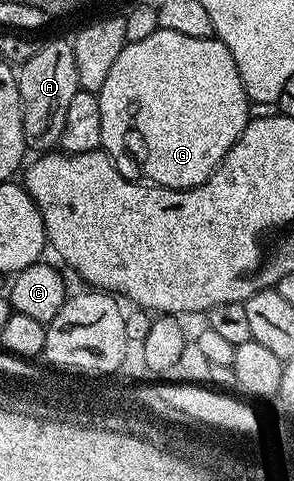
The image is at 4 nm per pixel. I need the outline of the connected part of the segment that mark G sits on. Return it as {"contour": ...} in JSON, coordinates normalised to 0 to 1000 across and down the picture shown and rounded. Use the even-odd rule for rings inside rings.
{"contour":[[[541,58],[507,79],[480,79],[480,87],[432,89],[398,112],[398,129],[371,143],[357,160],[357,179],[330,195],[344,220],[344,301],[367,318],[418,316],[435,308],[473,331],[486,358],[517,385],[548,391],[667,391],[684,387],[738,353],[738,345],[772,326],[779,312],[813,293],[813,281],[840,266],[847,247],[847,210],[840,189],[827,185],[820,154],[806,146],[806,129],[793,129],[793,112],[741,79],[643,79],[643,71],[602,71],[602,62]]]}

